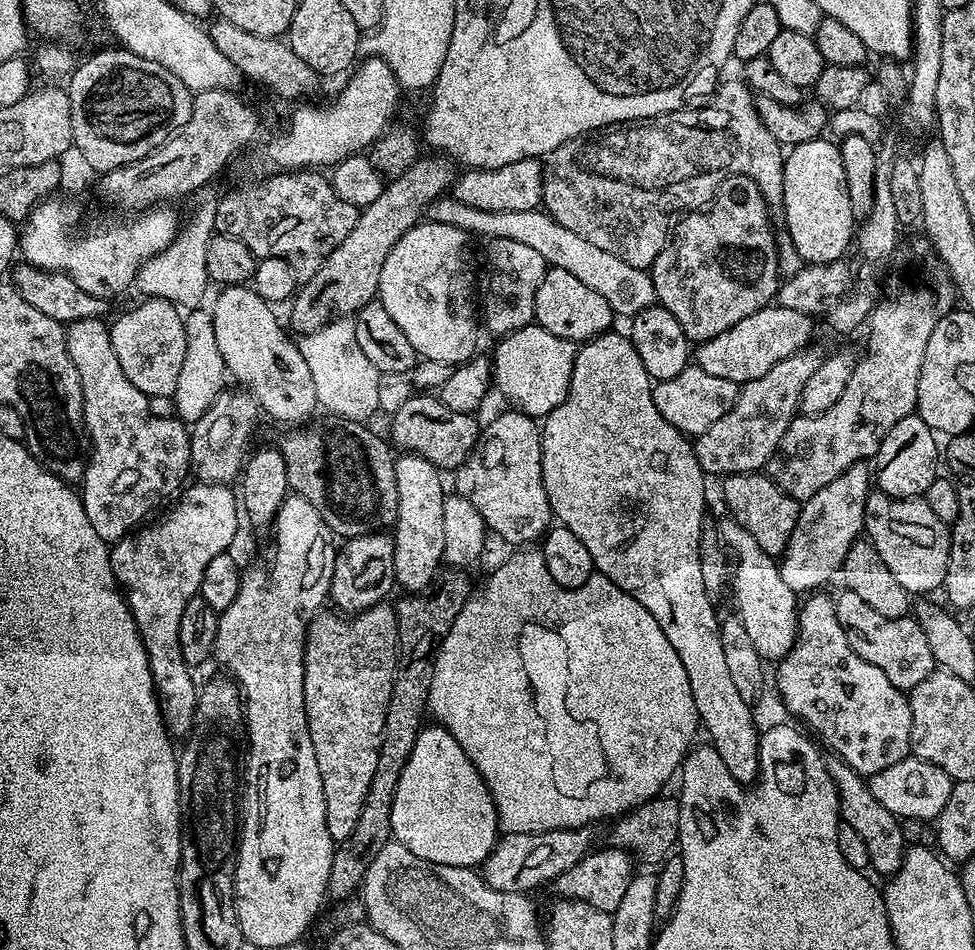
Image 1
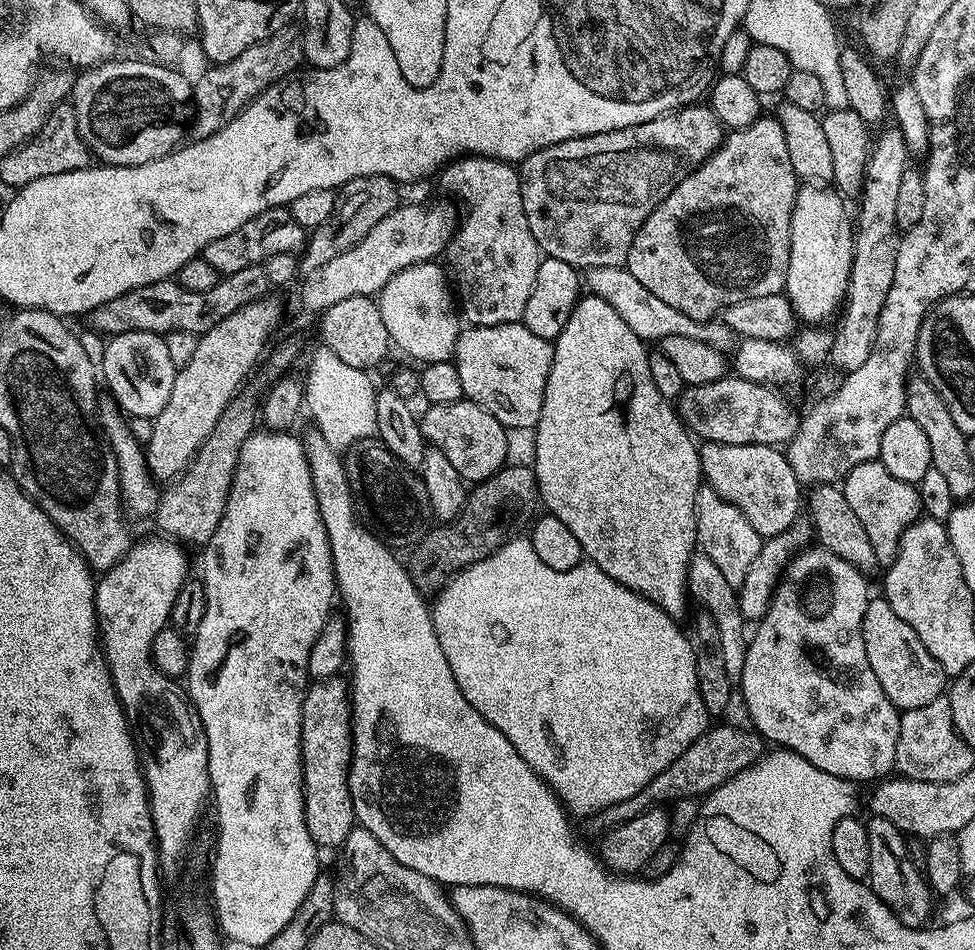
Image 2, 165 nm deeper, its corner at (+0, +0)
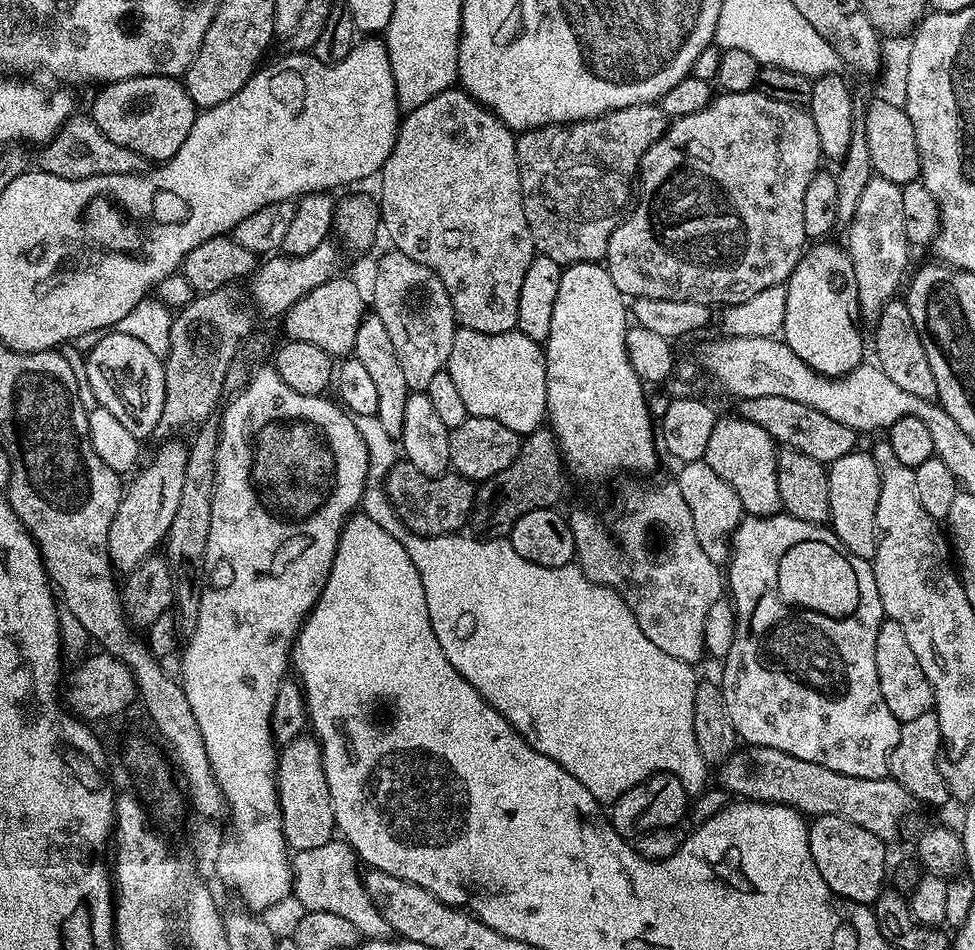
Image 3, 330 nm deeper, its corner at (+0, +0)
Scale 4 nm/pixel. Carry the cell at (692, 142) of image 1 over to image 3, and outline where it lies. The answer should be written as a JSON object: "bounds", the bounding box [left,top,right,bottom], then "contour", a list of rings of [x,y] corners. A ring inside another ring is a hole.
{"bounds":[516,103,669,266],"contour":[[[650,103],[619,108],[593,120],[580,120],[577,124],[547,124],[544,128],[519,133],[516,136],[516,157],[520,189],[535,251],[541,256],[554,258],[554,262],[561,266],[603,261],[608,254],[609,238],[624,221],[633,203],[640,160],[669,125],[669,117],[655,103]]]}

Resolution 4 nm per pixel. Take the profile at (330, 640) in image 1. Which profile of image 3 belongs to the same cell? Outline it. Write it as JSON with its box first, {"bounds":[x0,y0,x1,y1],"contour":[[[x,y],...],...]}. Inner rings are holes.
{"bounds":[276,734,336,853],"contour":[[[301,734],[279,749],[276,762],[276,794],[280,807],[284,840],[293,853],[314,850],[317,846],[326,846],[326,842],[333,840],[336,832],[336,819],[330,802],[330,786],[326,786],[322,750],[315,735]]]}

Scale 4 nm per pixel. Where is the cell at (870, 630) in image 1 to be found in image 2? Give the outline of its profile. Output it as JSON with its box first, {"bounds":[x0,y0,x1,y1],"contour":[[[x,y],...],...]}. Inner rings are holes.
{"bounds":[862,598,946,712],"contour":[[[882,598],[869,599],[862,618],[862,642],[866,642],[866,658],[870,658],[874,678],[878,678],[886,698],[890,698],[892,705],[900,712],[930,706],[930,702],[945,695],[946,677],[942,666],[938,666],[934,654],[922,646],[922,638],[918,638],[909,624],[894,614],[890,602]]]}

